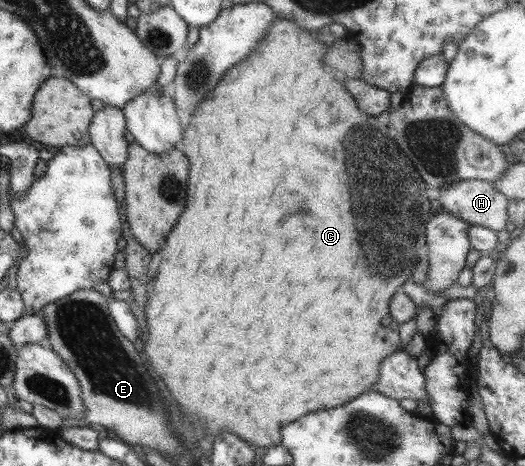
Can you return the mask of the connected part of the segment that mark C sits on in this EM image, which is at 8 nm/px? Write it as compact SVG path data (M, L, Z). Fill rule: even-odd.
M273 18L267 31L262 35L262 39L259 38L256 41L255 47L241 61L237 61L233 67L229 67L223 73L219 78L219 83L208 91L202 100L199 100L196 108L190 113L187 128L182 133L183 155L188 159L186 204L177 223L168 233L164 246L157 251L157 253L160 252L161 260L151 278L151 291L148 291L147 301L143 307L147 333L149 333L147 335L149 339L145 343L145 355L149 359L149 365L163 379L171 397L191 417L195 427L203 423L203 427L209 429L205 433L211 433L211 435L215 435L221 427L241 429L233 433L237 437L243 437L247 443L253 443L253 447L265 450L281 445L279 443L281 436L277 429L281 423L299 419L317 409L337 407L339 404L351 401L359 394L368 392L378 380L379 366L383 359L400 350L398 323L391 319L388 303L392 295L400 289L403 281L410 278L411 270L419 261L417 249L423 247L426 241L425 224L431 217L429 203L427 203L430 192L411 162L396 145L394 131L387 125L386 117L365 115L357 107L344 83L323 69L323 53L328 50L328 46L316 40L311 35L311 31L313 30L307 31L295 23L289 23L286 19ZM251 167L263 175L265 173L269 175L269 181L263 181L261 185L263 199L251 193L247 199L241 199L239 195L239 179L241 175L245 177L247 171L251 173ZM299 175L303 175L301 179L305 179L307 187L309 185L313 187L313 193L307 197L307 201L301 201L301 205L293 197L293 193L287 191L289 177L299 179ZM391 199L395 201L399 199L401 207L391 207ZM261 361L269 365L265 367L247 365L247 363L261 363Z

